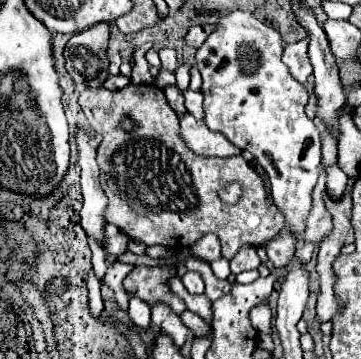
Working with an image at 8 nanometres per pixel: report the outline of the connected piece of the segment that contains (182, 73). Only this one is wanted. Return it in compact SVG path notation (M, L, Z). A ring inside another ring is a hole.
M180 64L178 66L178 70L176 70L176 86L180 88L180 90L184 90L184 88L188 88L188 84L190 84L190 64Z

